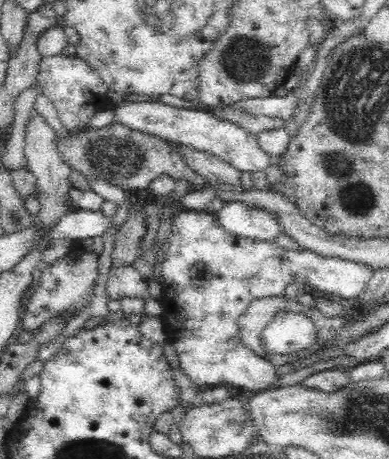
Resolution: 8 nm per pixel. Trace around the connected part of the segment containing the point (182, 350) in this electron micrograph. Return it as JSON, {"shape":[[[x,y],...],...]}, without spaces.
{"shape":[[[176,210],[171,221],[171,235],[160,269],[161,285],[164,289],[161,300],[164,310],[161,319],[166,342],[175,346],[179,356],[180,370],[201,388],[207,384],[214,387],[228,386],[236,391],[263,391],[275,384],[275,367],[247,348],[239,336],[237,320],[253,300],[269,296],[284,297],[287,284],[309,286],[310,291],[329,292],[341,299],[354,299],[365,290],[373,274],[371,267],[363,263],[327,257],[307,248],[299,251],[287,250],[276,242],[254,241],[235,236],[219,226],[210,211]]]}

